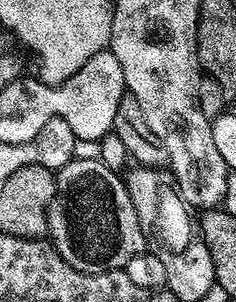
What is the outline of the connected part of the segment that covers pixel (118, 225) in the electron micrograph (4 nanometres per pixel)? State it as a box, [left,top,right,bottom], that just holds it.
[48,155,145,273]

